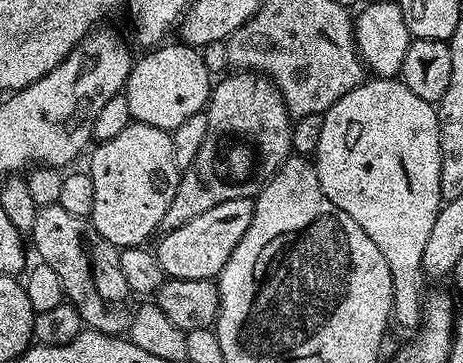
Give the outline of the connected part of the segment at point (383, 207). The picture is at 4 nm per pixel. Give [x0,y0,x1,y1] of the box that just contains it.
[315,77,443,332]

